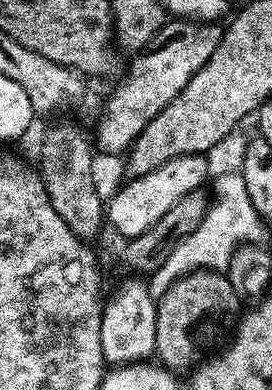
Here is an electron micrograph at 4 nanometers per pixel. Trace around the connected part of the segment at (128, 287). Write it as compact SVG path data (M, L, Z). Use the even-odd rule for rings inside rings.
M127 280L131 281L121 282L120 285L116 287L115 294L109 299L107 297L105 304L102 306L102 317L100 319L101 351L104 352L106 364L111 367L146 362L148 358L154 354L155 344L157 343L156 298L144 282L143 285L139 282L142 280Z

